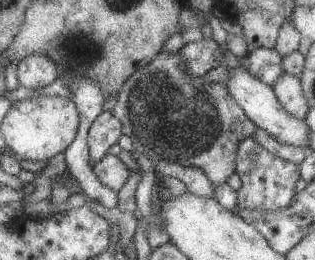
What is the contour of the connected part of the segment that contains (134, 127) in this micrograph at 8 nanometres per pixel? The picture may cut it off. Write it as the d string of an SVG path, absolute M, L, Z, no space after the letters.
M160 51L146 68L130 76L117 96L112 112L122 120L123 133L134 142L138 153L150 157L152 162L164 160L172 164L200 168L213 188L226 183L227 178L235 172L234 164L240 142L252 137L258 129L244 115L222 84L204 82L202 77L192 78L190 74L186 74L178 51L172 54Z

